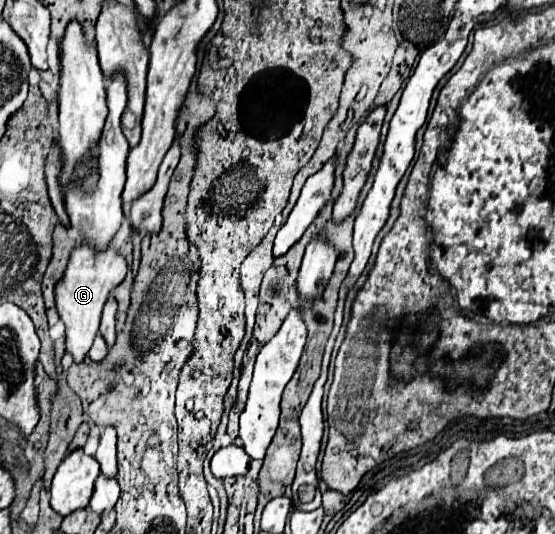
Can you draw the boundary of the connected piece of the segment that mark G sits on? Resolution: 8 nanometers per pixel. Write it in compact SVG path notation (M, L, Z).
M78 243L78 247L74 249L64 275L56 283L56 289L54 289L58 317L66 325L66 353L72 355L74 363L82 363L84 357L88 355L92 339L98 333L102 307L104 307L108 295L112 293L112 289L124 277L126 277L126 261L122 255L118 255L112 249L112 243L100 255L96 255L92 249L88 249L86 243Z

